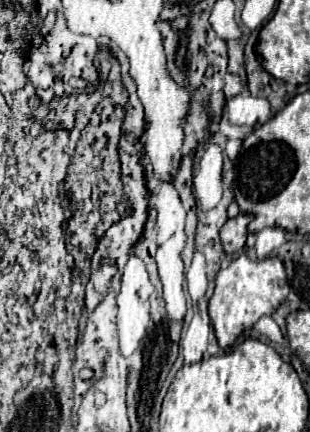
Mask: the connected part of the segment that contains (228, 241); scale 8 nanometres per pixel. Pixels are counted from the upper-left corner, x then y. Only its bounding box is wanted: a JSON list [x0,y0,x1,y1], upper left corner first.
[220,215,252,255]

